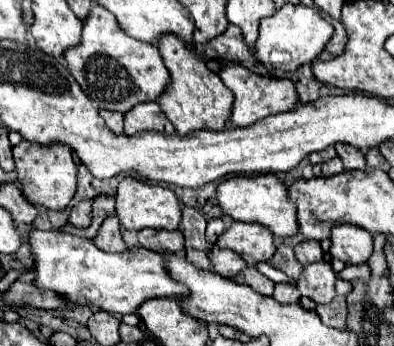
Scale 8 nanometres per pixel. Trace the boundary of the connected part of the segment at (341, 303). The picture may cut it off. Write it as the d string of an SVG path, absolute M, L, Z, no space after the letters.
M336 295L332 299L332 303L326 305L318 305L316 313L320 315L320 319L328 325L328 327L336 327L336 329L344 329L346 327L346 297Z

